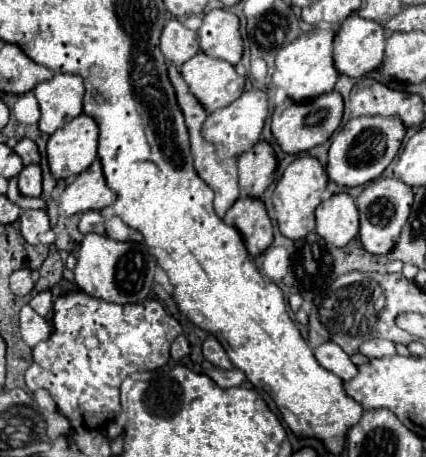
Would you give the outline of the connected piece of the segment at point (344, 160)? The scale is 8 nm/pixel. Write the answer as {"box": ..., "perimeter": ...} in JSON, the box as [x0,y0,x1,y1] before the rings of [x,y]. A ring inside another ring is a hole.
{"box":[327,116,405,188],"perimeter":[[[359,116],[351,118],[335,136],[329,148],[327,174],[329,180],[343,188],[353,188],[367,184],[381,176],[381,172],[389,166],[395,154],[401,148],[405,136],[405,126],[399,118],[383,118],[383,116]]]}

